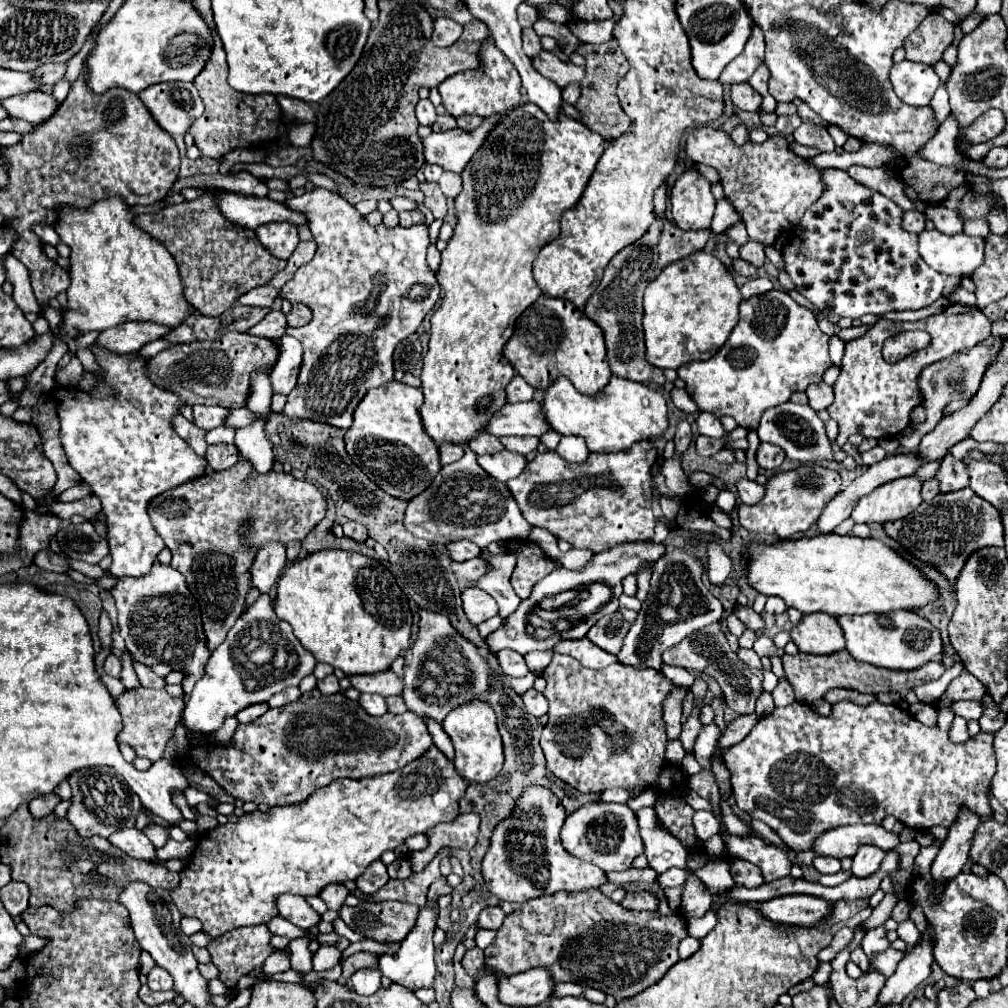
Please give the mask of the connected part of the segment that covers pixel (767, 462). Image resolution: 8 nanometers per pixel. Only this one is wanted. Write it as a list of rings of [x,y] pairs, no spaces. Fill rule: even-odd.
[[[760,442],[758,450],[756,450],[756,462],[762,470],[774,470],[782,464],[786,456],[782,456],[782,448],[774,448],[772,444]]]

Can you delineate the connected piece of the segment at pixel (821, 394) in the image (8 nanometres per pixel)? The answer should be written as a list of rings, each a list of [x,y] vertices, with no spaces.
[[[820,382],[820,384],[812,384],[808,390],[808,404],[818,412],[818,410],[824,410],[830,406],[830,402],[834,402],[834,392],[832,392],[832,386],[826,384],[826,382]]]

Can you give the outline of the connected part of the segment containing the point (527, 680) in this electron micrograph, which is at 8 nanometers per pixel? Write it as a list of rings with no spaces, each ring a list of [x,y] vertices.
[[[530,672],[530,674],[524,676],[524,678],[510,678],[510,676],[506,676],[506,678],[504,678],[504,686],[506,686],[506,688],[512,688],[512,690],[518,692],[518,694],[522,694],[522,692],[526,692],[526,688],[532,688],[534,680],[536,680],[536,674],[534,674],[534,672]]]

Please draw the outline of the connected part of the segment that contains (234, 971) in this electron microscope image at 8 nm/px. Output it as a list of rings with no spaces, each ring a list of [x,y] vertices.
[[[264,924],[236,928],[214,938],[208,952],[220,972],[218,978],[226,986],[234,986],[240,976],[262,968],[264,960],[272,954],[270,932]]]

